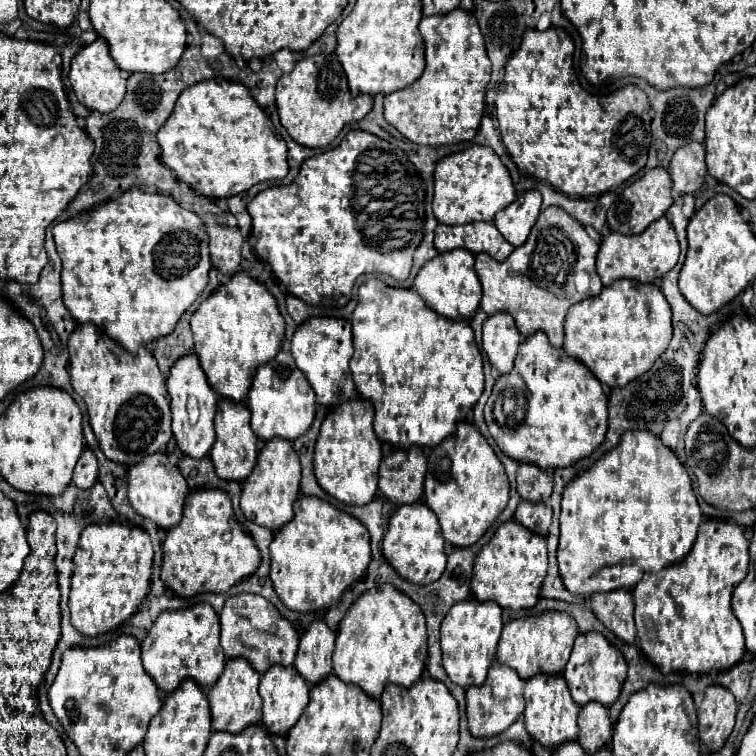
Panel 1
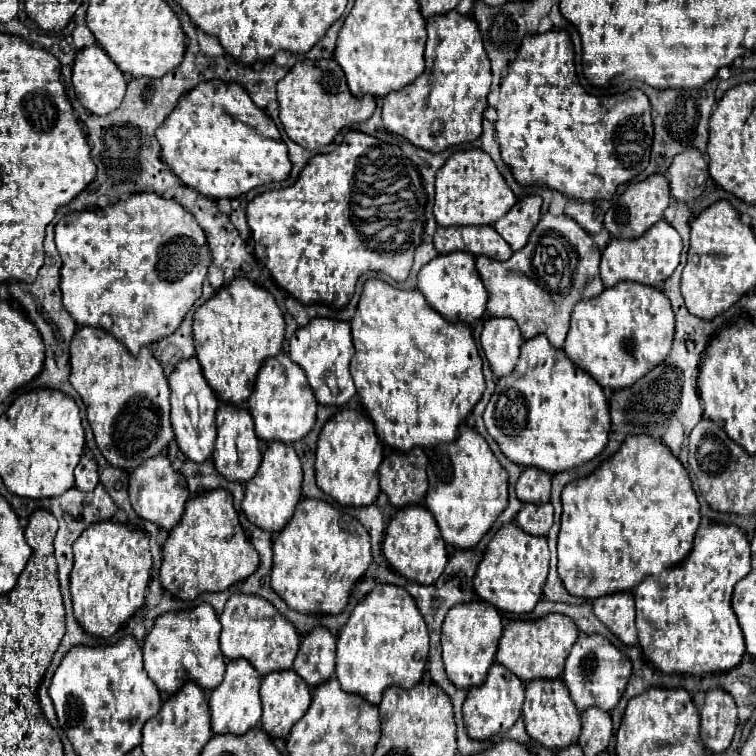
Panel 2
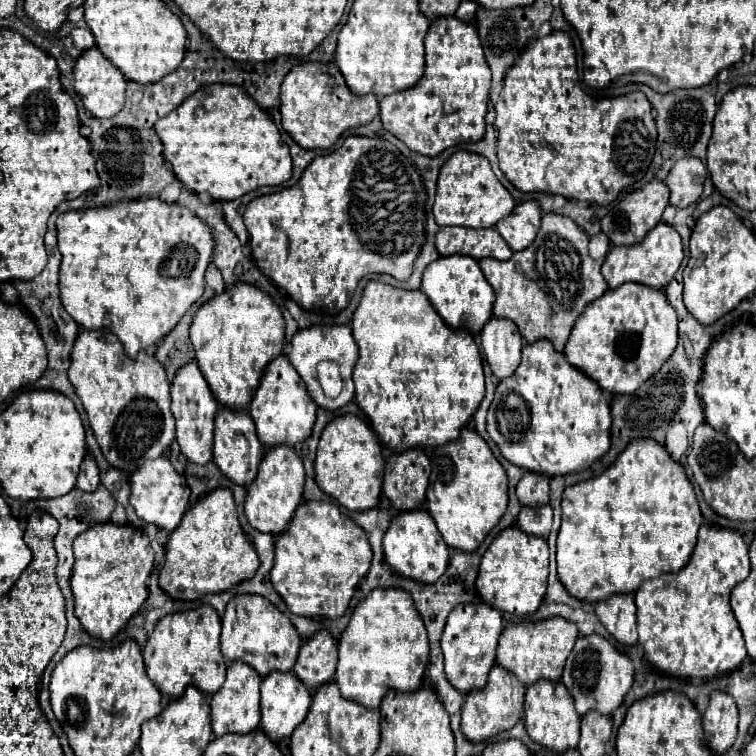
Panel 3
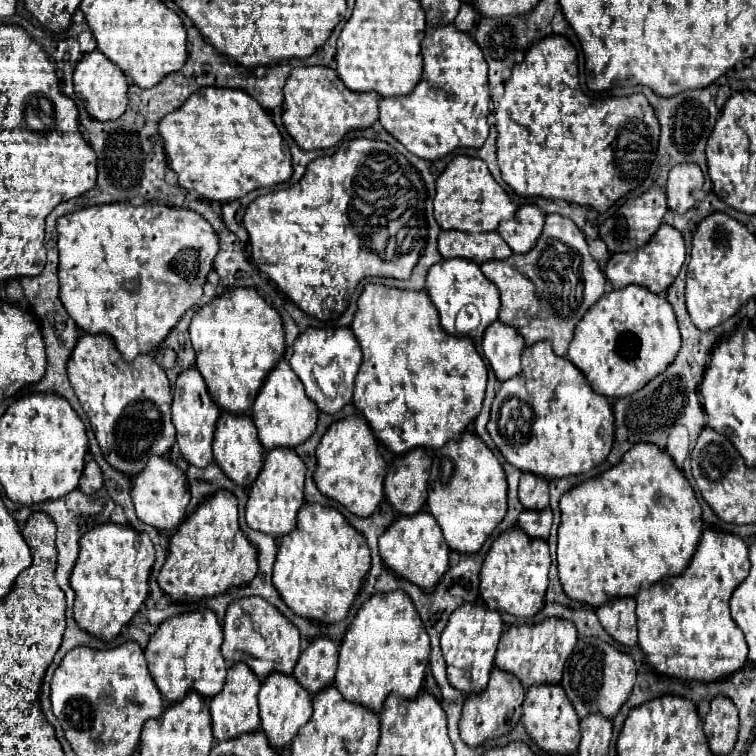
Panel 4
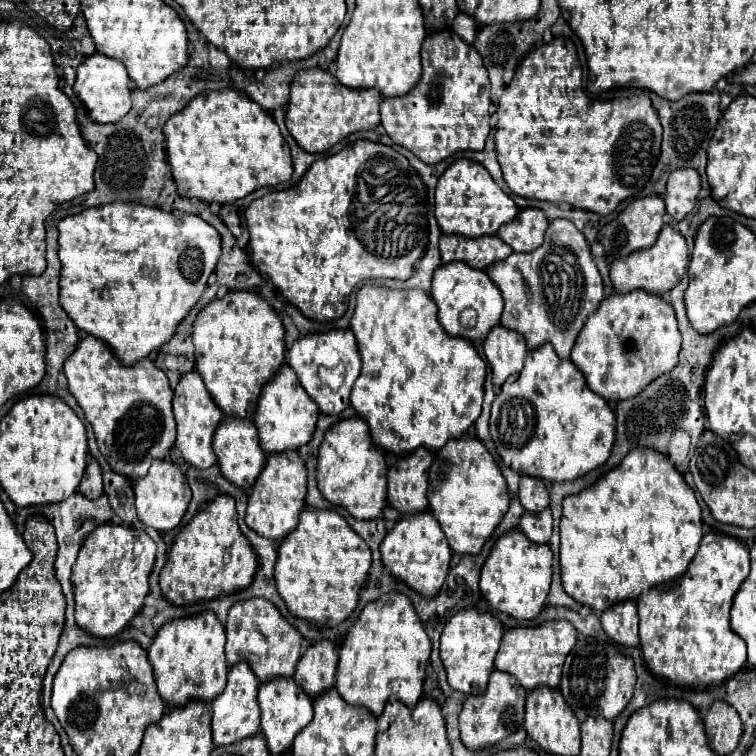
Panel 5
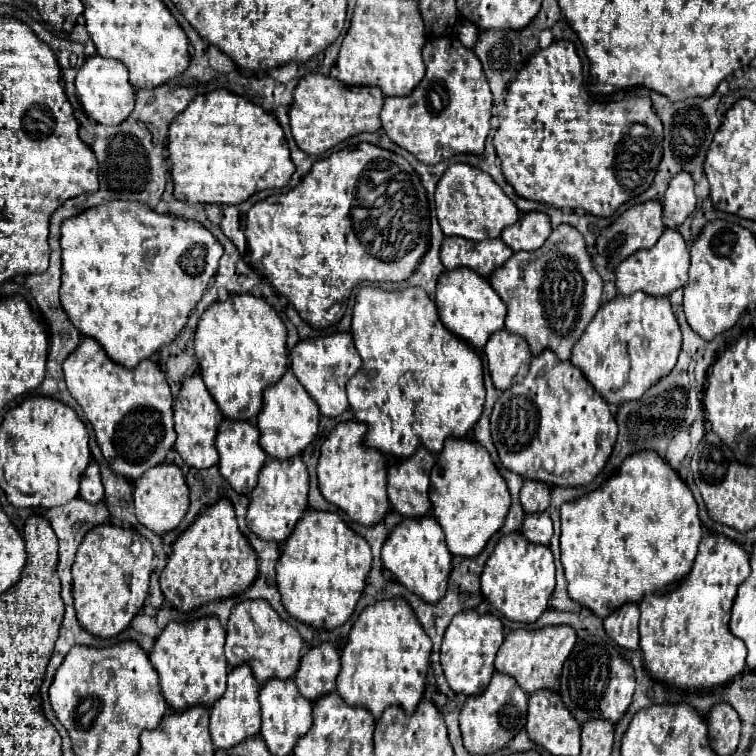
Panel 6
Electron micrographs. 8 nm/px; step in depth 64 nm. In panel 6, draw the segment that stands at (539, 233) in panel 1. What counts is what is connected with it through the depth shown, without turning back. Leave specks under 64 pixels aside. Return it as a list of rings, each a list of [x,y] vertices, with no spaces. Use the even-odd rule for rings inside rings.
[[[570,224],[556,226],[552,230],[552,234],[548,236],[546,244],[542,248],[538,248],[532,256],[530,256],[530,252],[514,252],[510,256],[510,260],[506,260],[504,266],[500,266],[496,272],[492,272],[492,276],[488,280],[490,280],[492,288],[498,292],[498,296],[504,300],[504,304],[508,306],[506,330],[514,332],[518,336],[524,336],[534,356],[540,354],[544,348],[550,348],[550,350],[554,350],[554,354],[560,360],[570,360],[572,346],[578,342],[580,334],[590,324],[590,320],[594,318],[594,314],[598,312],[598,308],[602,304],[604,282],[592,266],[592,260],[586,252],[584,236]]]

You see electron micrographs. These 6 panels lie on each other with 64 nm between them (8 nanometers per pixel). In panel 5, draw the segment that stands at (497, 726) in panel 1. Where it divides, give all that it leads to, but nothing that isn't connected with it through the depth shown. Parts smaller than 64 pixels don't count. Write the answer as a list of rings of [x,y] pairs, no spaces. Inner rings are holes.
[[[494,670],[490,674],[490,682],[484,694],[478,696],[468,696],[464,700],[462,712],[460,712],[460,738],[470,750],[480,750],[488,748],[508,734],[516,732],[522,722],[524,722],[524,700],[526,700],[526,690],[518,684],[518,680],[512,674]]]

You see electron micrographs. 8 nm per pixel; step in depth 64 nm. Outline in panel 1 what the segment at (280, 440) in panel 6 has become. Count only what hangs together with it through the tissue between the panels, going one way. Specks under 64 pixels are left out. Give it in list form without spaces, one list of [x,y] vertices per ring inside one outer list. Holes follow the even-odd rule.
[[[282,350],[276,354],[274,360],[262,364],[256,370],[246,404],[252,412],[252,430],[262,440],[272,440],[272,438],[296,440],[310,428],[316,412],[314,390],[310,388],[302,370],[296,366],[292,354]]]

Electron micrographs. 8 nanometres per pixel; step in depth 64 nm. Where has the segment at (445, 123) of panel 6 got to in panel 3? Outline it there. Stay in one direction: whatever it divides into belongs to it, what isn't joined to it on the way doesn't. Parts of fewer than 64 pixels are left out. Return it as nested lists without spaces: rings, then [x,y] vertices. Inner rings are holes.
[[[442,16],[438,20],[432,20],[426,40],[424,40],[424,48],[426,48],[424,76],[416,82],[416,86],[382,98],[380,118],[382,118],[384,128],[392,132],[396,138],[400,138],[408,148],[412,148],[418,154],[436,156],[454,144],[478,142],[484,136],[486,132],[484,116],[488,112],[488,92],[490,92],[492,76],[490,76],[490,68],[482,52],[476,26],[456,16]]]

